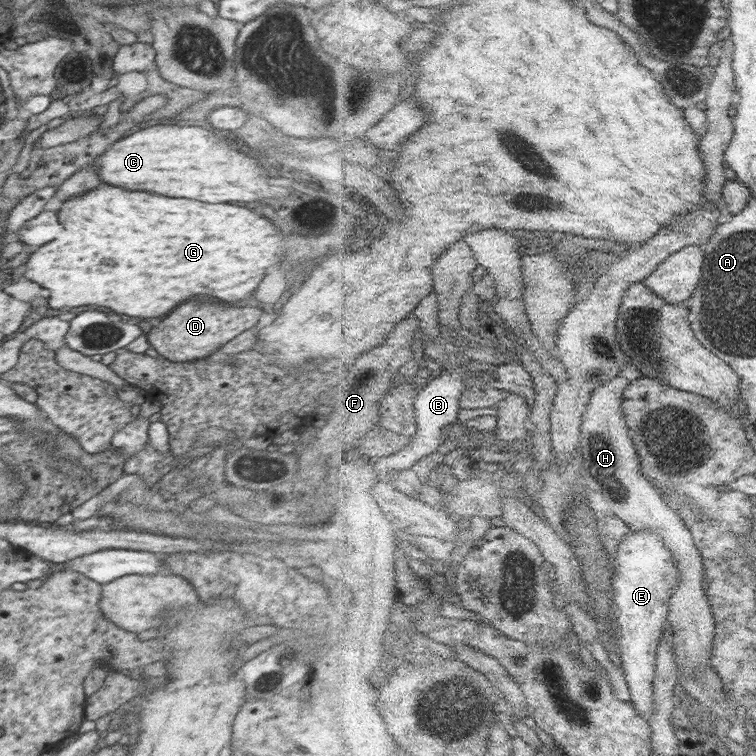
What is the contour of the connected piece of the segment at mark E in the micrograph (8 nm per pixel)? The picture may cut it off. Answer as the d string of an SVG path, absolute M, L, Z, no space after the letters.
M646 529L628 533L610 563L618 570L613 580L613 598L623 634L619 646L621 652L617 659L623 661L632 696L630 702L643 717L651 720L655 711L655 680L660 642L667 630L667 623L670 623L671 600L674 589L683 579L683 572L661 530Z

